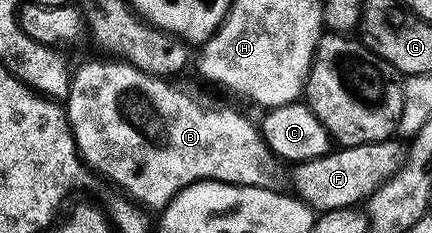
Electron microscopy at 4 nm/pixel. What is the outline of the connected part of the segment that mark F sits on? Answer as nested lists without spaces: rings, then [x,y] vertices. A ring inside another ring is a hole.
[[[396,137],[382,142],[330,149],[328,154],[309,158],[292,167],[292,193],[307,203],[314,212],[360,207],[386,180],[401,170],[406,153],[406,143]]]

